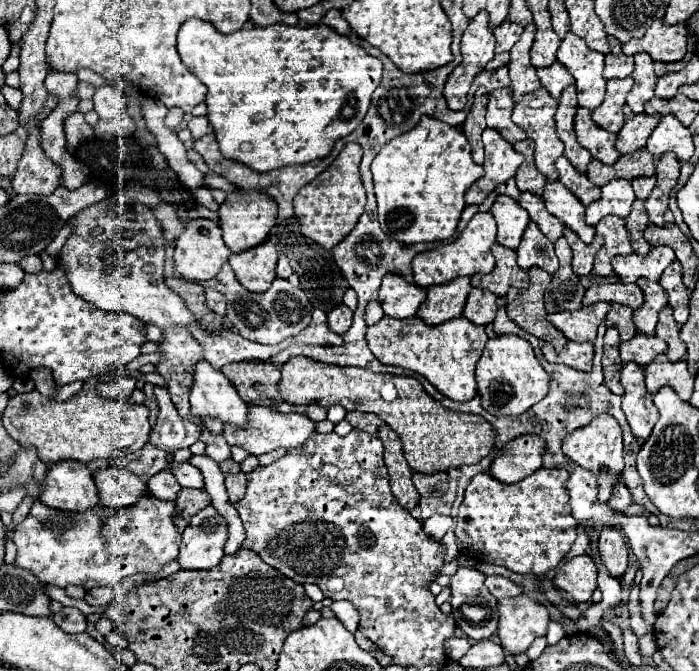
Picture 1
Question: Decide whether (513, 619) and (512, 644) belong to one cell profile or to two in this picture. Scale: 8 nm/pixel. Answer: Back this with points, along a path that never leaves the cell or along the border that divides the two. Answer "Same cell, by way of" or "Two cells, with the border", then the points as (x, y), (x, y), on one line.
Same cell, by way of (507, 632)

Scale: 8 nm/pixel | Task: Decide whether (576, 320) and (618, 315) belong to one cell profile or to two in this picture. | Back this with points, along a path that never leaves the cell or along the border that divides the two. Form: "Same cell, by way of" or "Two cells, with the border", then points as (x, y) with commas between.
Two cells, with the border (605, 322), (606, 315), (610, 310), (611, 304)

